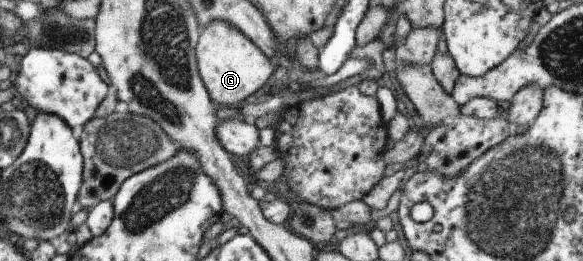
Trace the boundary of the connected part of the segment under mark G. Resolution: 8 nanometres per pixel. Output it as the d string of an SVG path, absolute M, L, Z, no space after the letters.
M221 20L207 22L202 27L194 47L194 56L199 79L215 107L237 107L267 83L273 73L268 57L235 26Z

